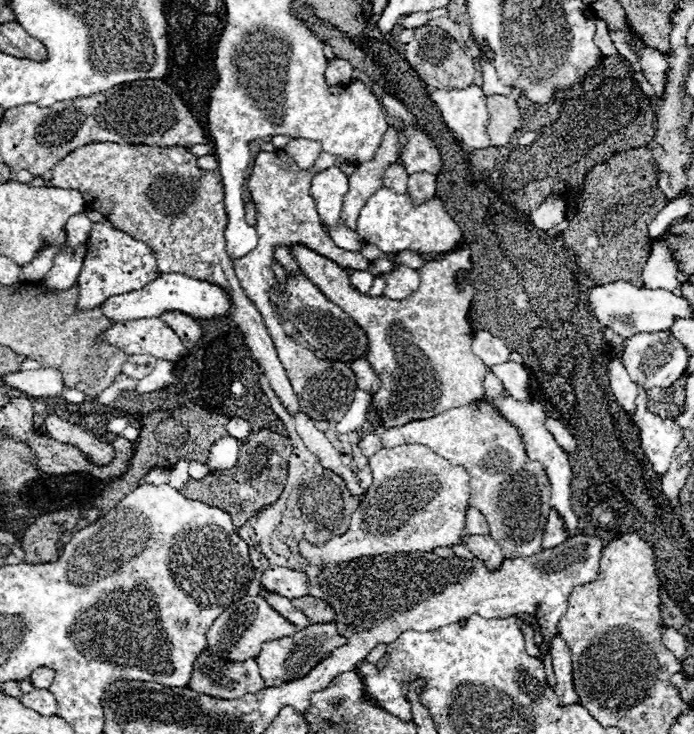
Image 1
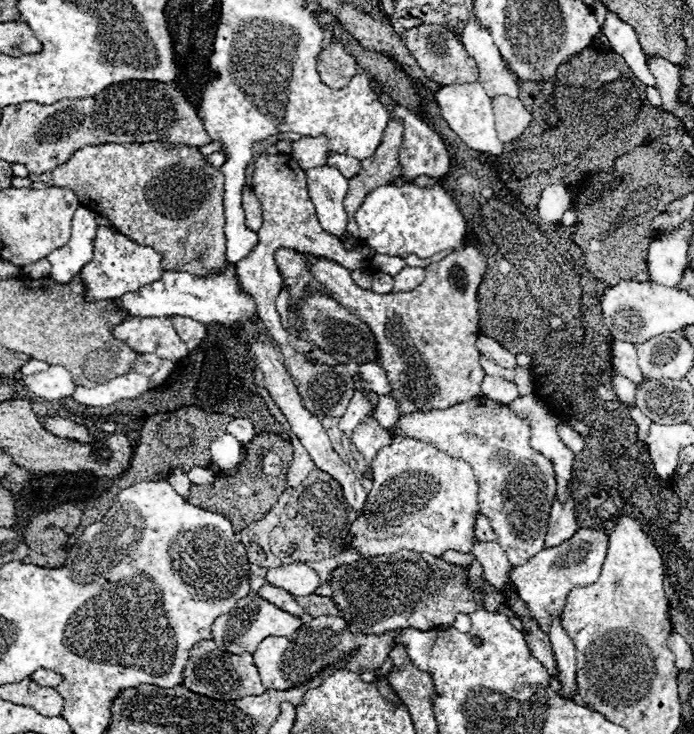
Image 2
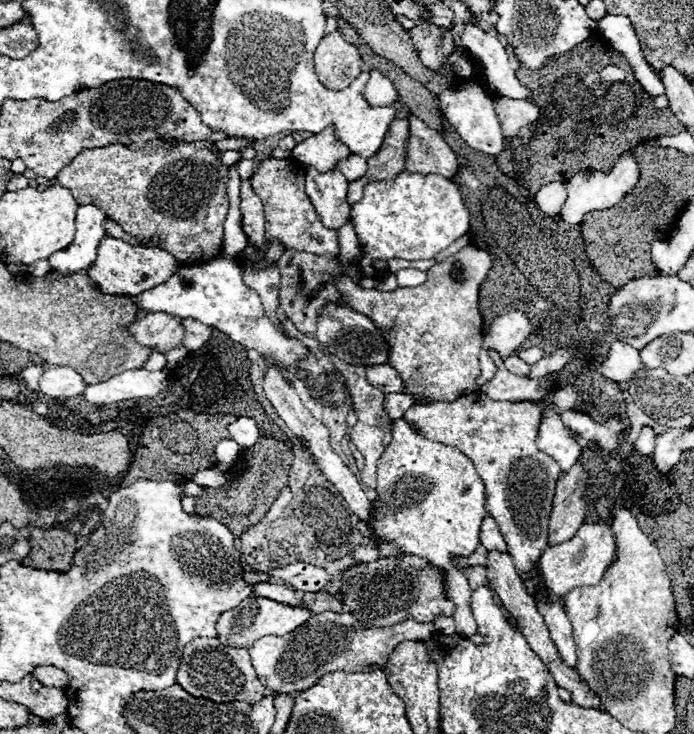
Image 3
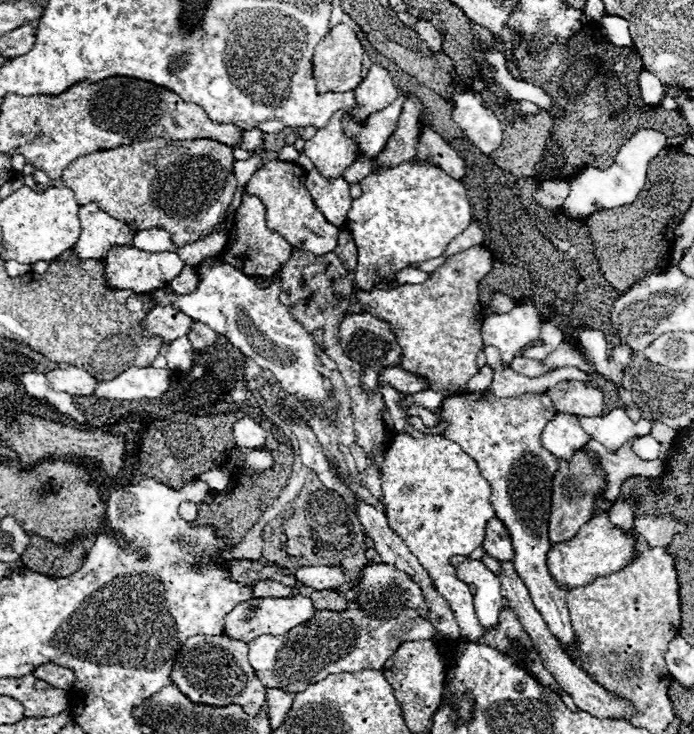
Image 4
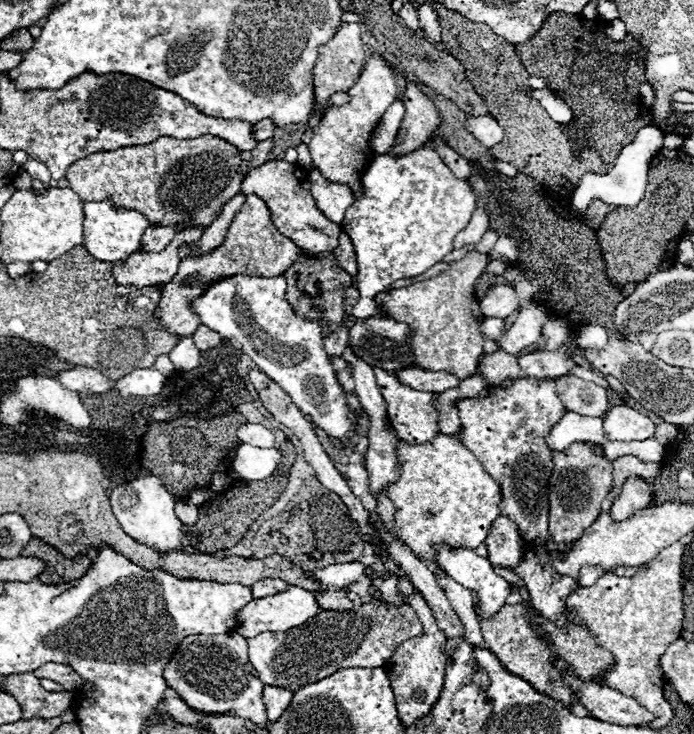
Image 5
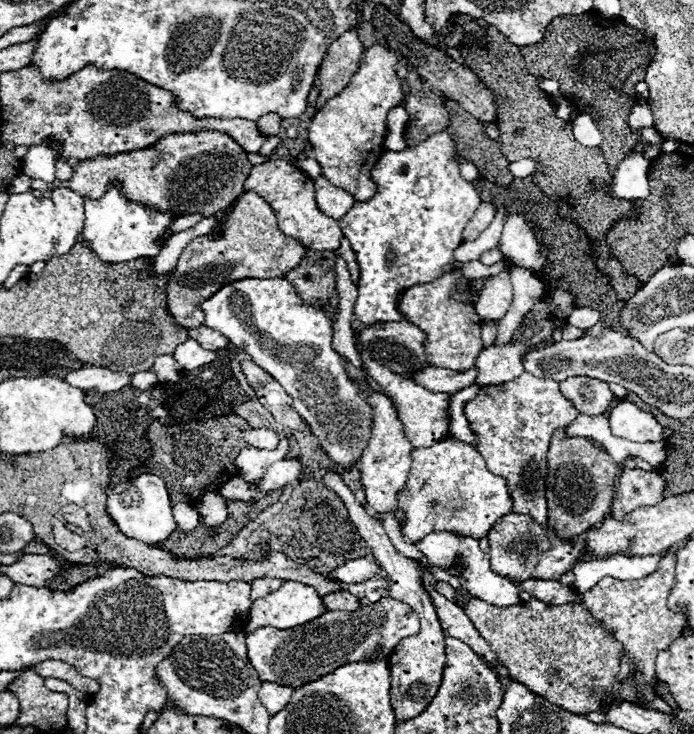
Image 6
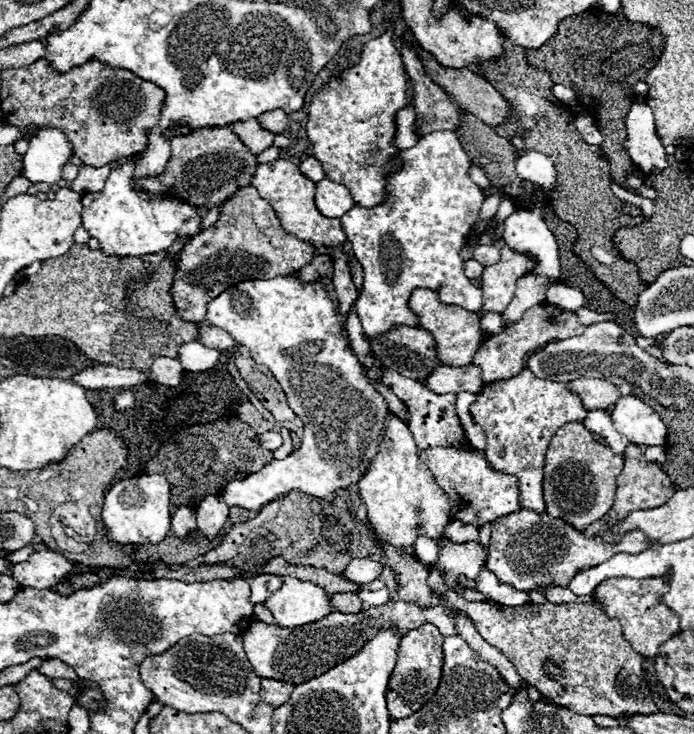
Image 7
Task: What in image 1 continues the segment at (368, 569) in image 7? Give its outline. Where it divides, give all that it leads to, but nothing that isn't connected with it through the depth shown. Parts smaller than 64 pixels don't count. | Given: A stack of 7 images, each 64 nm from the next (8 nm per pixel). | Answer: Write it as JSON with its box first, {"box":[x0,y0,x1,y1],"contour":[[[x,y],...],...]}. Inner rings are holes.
{"box":[260,566,310,600],"contour":[[[282,566],[266,568],[262,572],[260,586],[266,592],[276,592],[276,594],[286,596],[290,600],[306,596],[306,590],[310,588],[304,572],[298,572],[298,570],[292,570],[292,568],[282,568]]]}

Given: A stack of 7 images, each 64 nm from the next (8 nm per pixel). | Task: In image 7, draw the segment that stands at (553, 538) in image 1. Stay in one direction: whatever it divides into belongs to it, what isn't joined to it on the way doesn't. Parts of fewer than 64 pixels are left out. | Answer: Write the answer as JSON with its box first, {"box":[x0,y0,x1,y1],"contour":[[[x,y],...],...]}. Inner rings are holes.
{"box":[544,422,624,530],"contour":[[[582,422],[564,424],[558,428],[554,438],[550,440],[550,448],[546,452],[546,470],[544,470],[544,500],[546,512],[552,518],[560,518],[576,530],[586,530],[596,520],[604,518],[616,494],[616,476],[620,474],[624,460],[614,456],[610,448],[600,444],[594,434],[582,428]]]}

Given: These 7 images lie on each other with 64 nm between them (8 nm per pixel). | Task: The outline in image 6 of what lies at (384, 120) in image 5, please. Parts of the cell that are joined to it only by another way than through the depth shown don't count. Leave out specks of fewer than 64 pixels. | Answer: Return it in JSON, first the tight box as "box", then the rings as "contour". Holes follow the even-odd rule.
{"box":[382,106,406,150],"contour":[[[396,106],[388,112],[386,116],[386,136],[382,140],[384,150],[404,150],[406,140],[404,140],[404,126],[406,126],[406,110],[404,106]]]}

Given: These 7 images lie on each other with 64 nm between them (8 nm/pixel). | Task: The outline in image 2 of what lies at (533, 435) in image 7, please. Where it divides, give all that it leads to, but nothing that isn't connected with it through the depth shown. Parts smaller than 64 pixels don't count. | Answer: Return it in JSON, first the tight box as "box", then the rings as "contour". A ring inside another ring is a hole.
{"box":[390,396,576,698],"contour":[[[476,396],[470,402],[446,410],[404,416],[390,428],[390,436],[394,430],[398,430],[400,436],[428,442],[440,452],[472,466],[478,484],[478,510],[490,520],[498,544],[512,564],[526,564],[526,560],[544,550],[556,480],[552,464],[528,444],[528,422],[512,414],[504,404],[492,402],[486,396]],[[560,618],[554,620],[550,628],[550,642],[554,652],[554,662],[558,668],[558,682],[560,682],[560,696],[572,698],[576,694],[576,648],[566,632],[560,628]]]}

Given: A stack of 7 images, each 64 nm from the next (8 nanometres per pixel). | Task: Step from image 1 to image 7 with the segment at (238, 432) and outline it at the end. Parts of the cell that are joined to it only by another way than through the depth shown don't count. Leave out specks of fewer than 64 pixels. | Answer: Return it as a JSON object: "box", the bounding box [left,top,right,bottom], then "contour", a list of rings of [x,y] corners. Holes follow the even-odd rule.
{"box":[256,432,282,450],"contour":[[[264,432],[264,434],[256,436],[256,442],[266,450],[276,450],[282,446],[282,436],[280,436],[280,432]]]}

